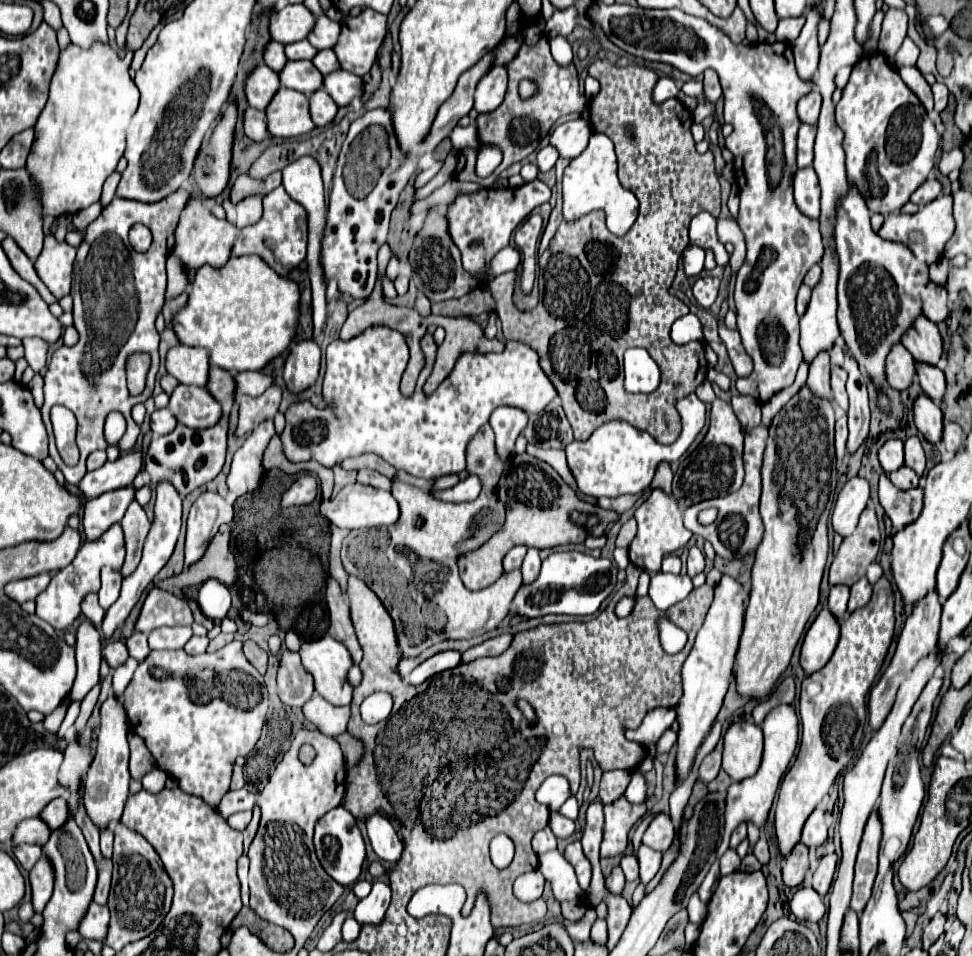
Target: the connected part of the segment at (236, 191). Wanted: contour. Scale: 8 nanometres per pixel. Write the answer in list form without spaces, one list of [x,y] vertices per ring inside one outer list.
[[[279,170],[273,172],[273,174],[269,174],[265,180],[253,180],[247,174],[241,174],[241,176],[235,178],[235,182],[229,188],[229,200],[233,204],[237,204],[239,200],[243,200],[249,194],[261,194],[261,196],[265,196],[265,194],[269,194],[277,186],[281,186],[281,172]]]

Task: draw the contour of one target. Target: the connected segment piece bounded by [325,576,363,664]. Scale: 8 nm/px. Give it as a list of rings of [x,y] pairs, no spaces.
[[[328,576],[326,581],[325,600],[330,617],[328,633],[343,643],[349,650],[353,662],[359,664],[363,653],[351,622],[350,609],[339,584],[332,576]]]

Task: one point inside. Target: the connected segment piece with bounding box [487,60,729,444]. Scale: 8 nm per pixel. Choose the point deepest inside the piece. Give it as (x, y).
(658, 163)

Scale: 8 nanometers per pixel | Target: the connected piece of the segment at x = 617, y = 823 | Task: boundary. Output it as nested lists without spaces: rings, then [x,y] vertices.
[[[623,796],[605,806],[605,828],[601,840],[603,856],[621,856],[627,848],[629,830],[647,812],[645,804],[629,804]]]

